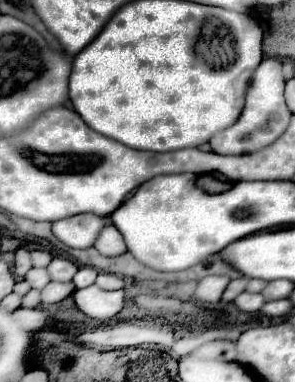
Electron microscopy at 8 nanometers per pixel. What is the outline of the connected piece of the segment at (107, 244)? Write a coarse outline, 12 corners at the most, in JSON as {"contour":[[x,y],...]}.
{"contour":[[114,225],[100,231],[94,241],[106,257],[126,253],[126,243]]}

